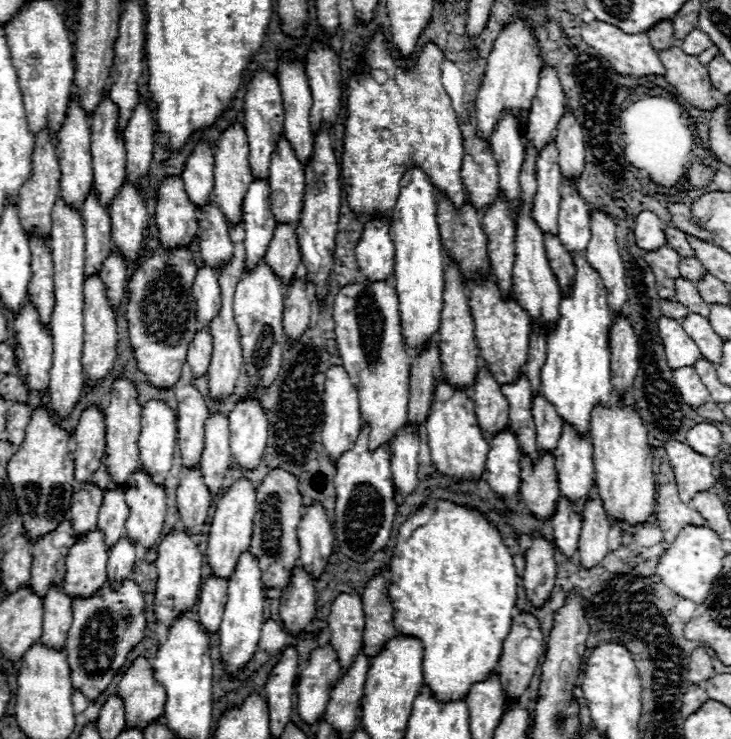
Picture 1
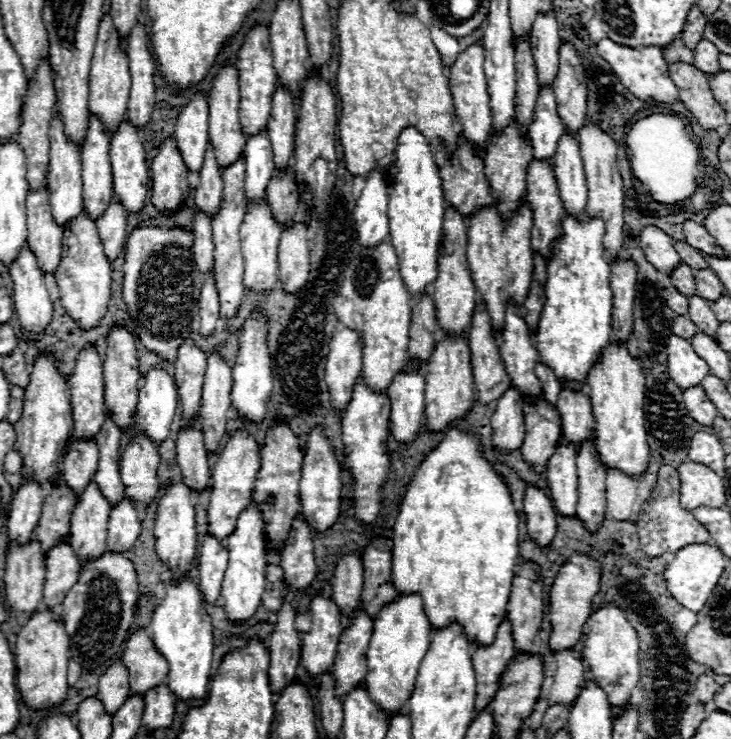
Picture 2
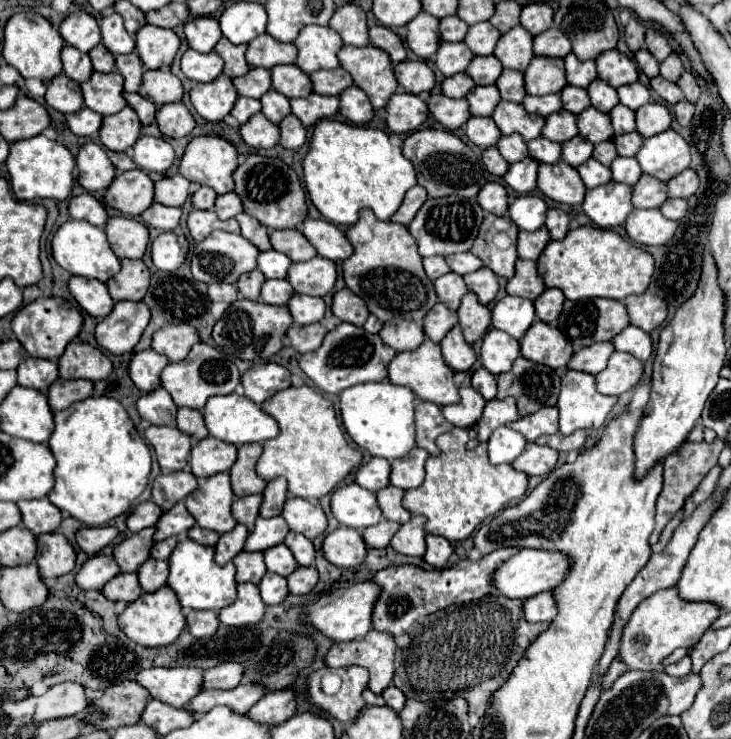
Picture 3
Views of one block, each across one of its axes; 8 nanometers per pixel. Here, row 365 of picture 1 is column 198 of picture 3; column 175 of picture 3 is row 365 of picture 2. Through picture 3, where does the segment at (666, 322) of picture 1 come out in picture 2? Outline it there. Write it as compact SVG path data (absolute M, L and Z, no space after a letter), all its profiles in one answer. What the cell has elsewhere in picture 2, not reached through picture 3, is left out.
M672 334L668 340L668 374L680 390L688 390L702 384L710 370L708 364L692 350L690 342Z

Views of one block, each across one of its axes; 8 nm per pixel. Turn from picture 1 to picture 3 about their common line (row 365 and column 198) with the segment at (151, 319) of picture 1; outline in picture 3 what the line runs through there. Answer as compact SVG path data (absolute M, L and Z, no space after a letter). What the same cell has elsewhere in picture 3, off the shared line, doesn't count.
M198 136L188 142L178 174L190 182L214 188L216 194L226 194L234 190L232 172L236 166L238 154L228 140L218 136Z

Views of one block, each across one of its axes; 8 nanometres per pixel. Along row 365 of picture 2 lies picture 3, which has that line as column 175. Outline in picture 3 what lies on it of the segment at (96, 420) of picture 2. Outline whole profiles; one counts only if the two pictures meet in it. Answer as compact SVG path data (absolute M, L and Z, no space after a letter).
M146 70L142 76L140 94L158 106L178 102L182 98L182 84L170 70Z

